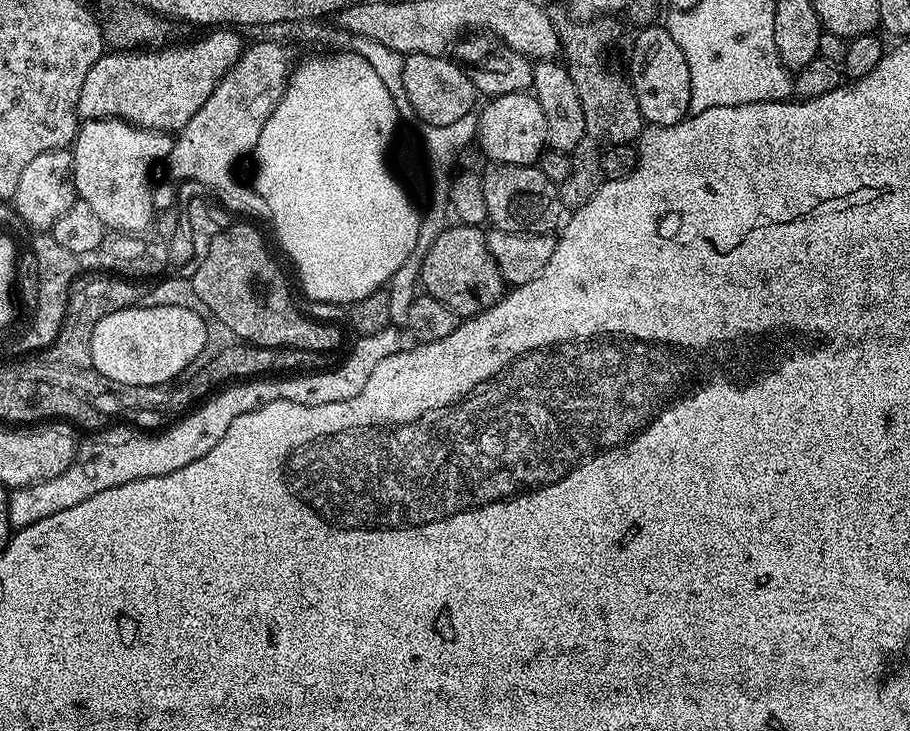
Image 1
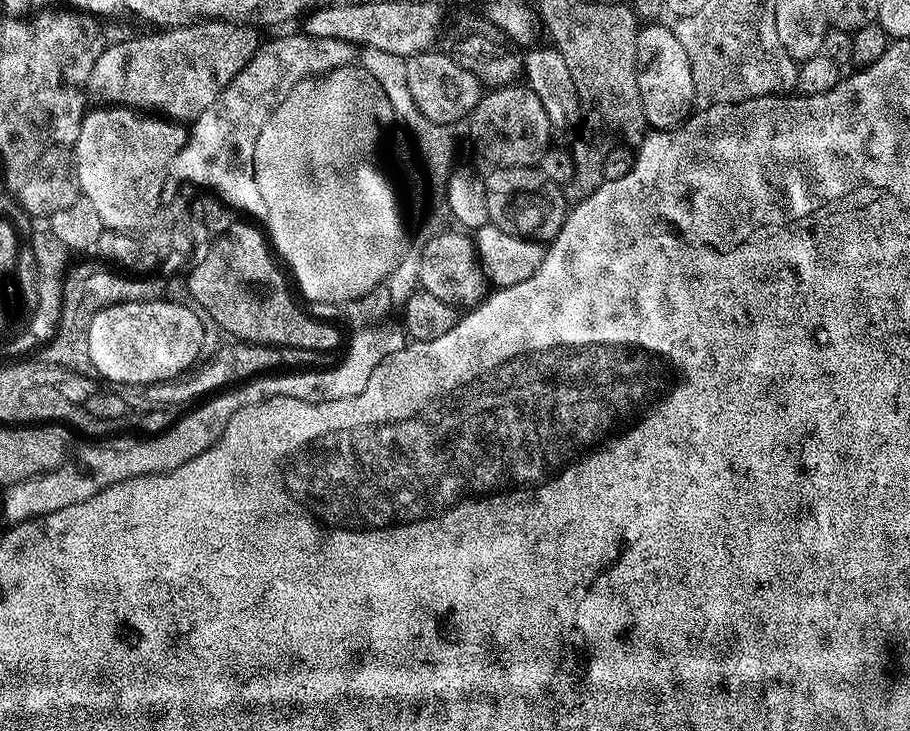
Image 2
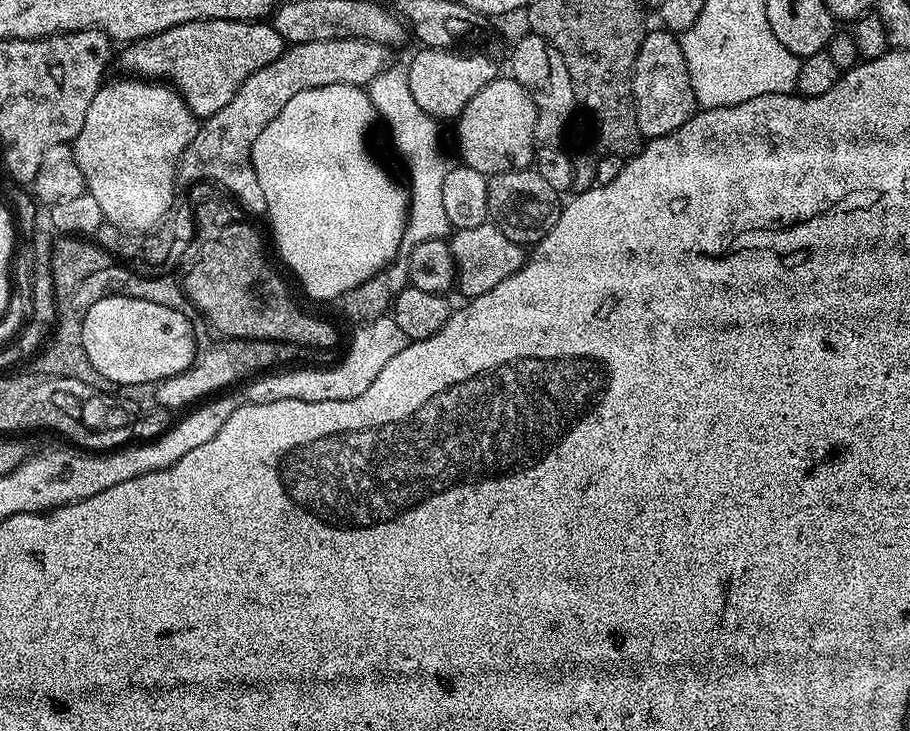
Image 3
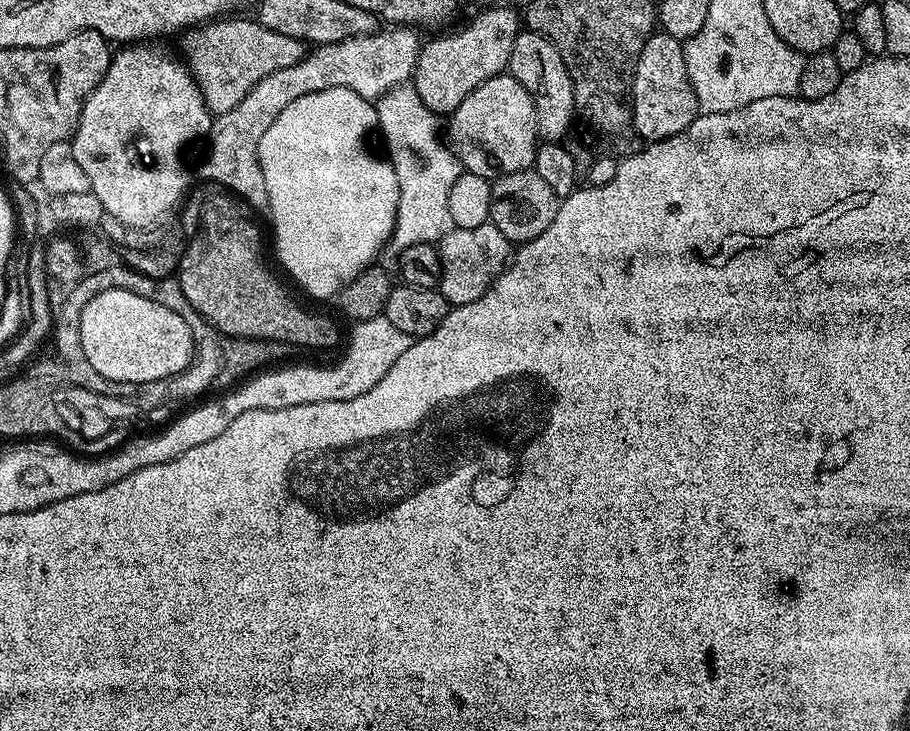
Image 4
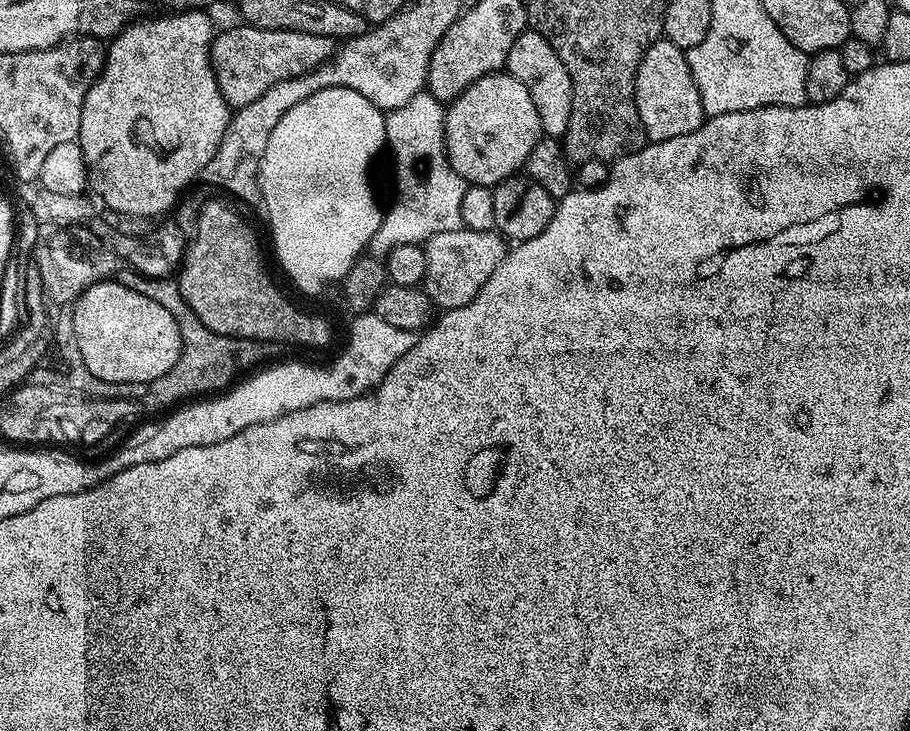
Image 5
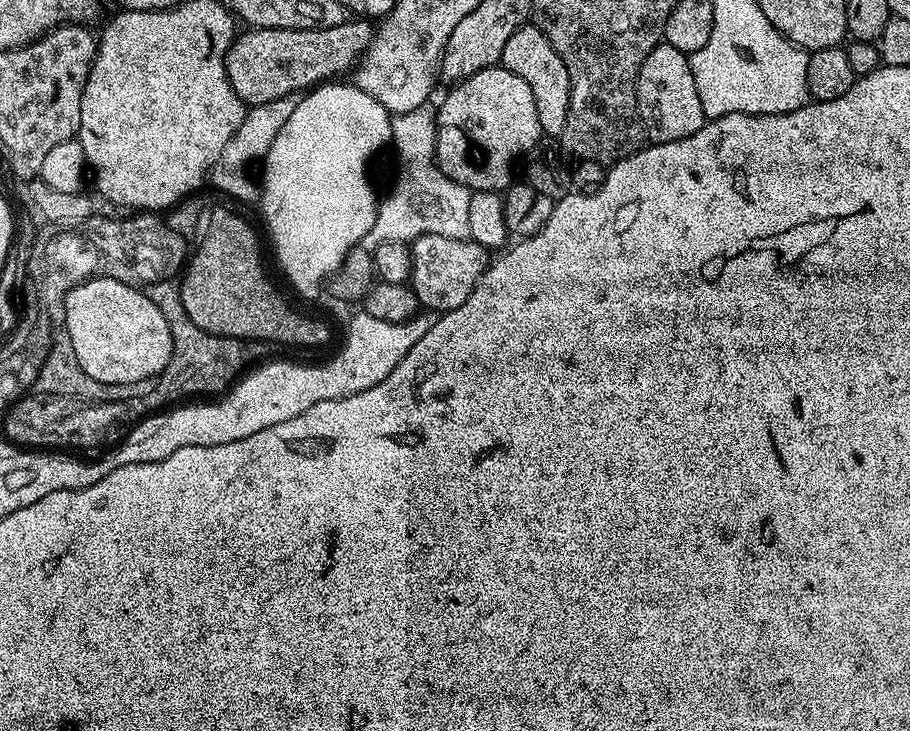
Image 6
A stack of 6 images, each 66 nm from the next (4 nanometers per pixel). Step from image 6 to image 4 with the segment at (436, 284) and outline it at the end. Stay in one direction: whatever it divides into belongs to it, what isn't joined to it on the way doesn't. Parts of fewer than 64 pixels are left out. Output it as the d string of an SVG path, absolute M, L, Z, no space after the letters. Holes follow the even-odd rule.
M487 222L473 229L453 227L438 241L440 254L440 283L438 290L448 299L449 305L469 304L492 287L497 276L510 263L510 241Z

